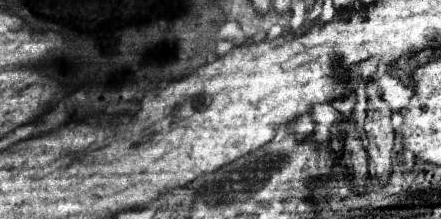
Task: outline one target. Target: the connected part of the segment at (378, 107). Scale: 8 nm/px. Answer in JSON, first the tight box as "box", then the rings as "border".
{"box":[365,81,395,181],"border":[[[369,81],[365,85],[365,93],[369,97],[365,119],[365,131],[369,139],[367,153],[371,157],[373,173],[381,181],[387,181],[389,173],[393,171],[393,153],[395,153],[395,129],[391,127],[391,109],[379,99],[375,81]]]}

